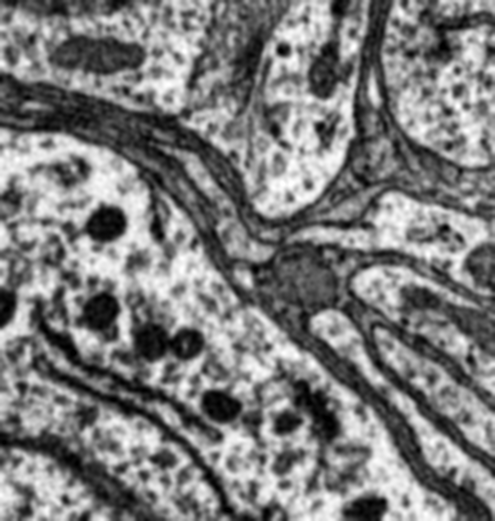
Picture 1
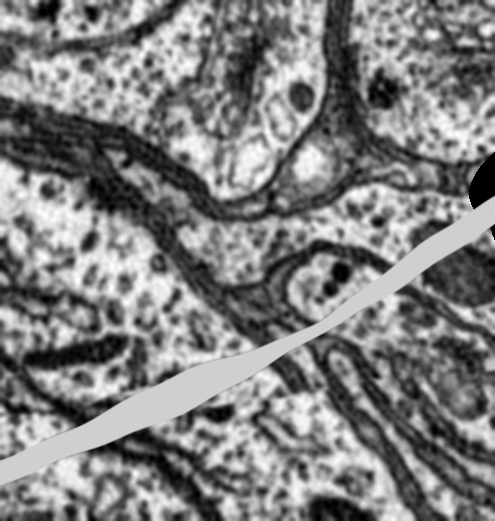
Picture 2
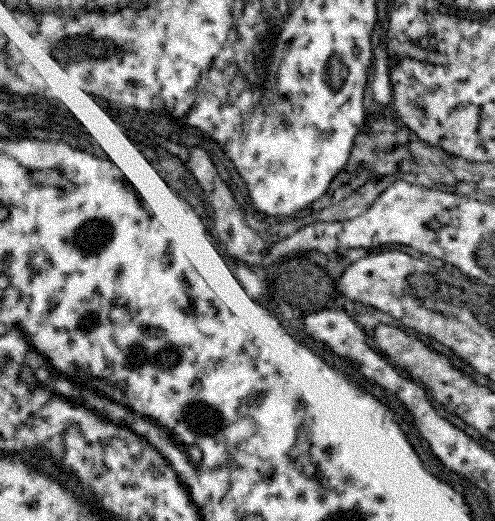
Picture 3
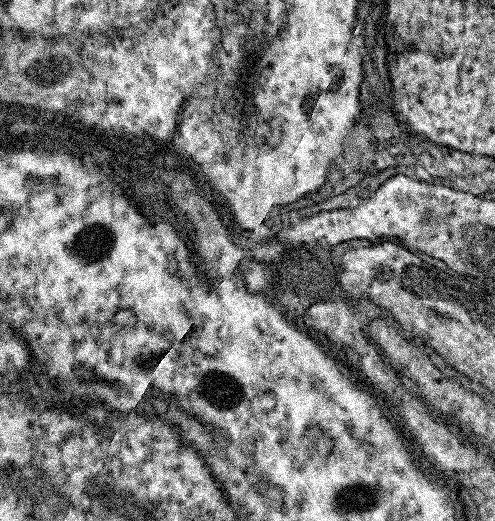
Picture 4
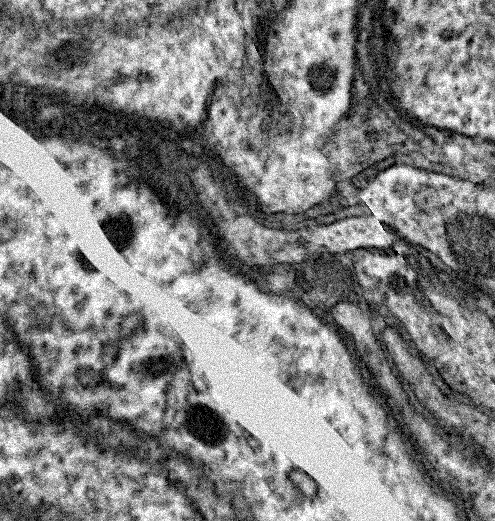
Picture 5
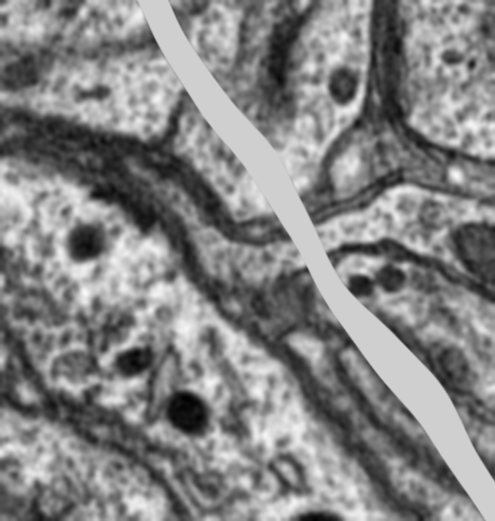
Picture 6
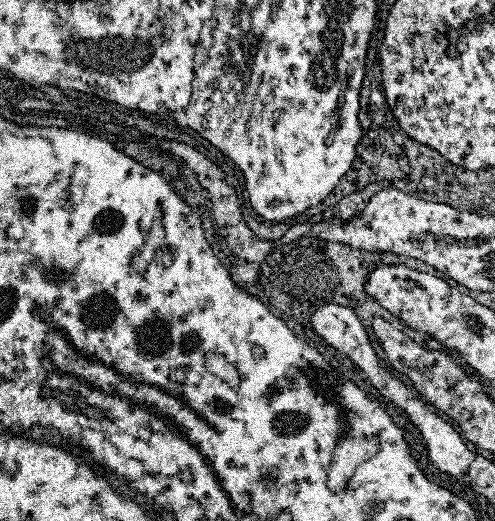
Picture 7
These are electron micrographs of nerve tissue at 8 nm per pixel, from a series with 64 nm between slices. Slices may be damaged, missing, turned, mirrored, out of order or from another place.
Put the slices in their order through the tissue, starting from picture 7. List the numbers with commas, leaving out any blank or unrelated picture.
7, 1, 3, 4, 5, 6, 2

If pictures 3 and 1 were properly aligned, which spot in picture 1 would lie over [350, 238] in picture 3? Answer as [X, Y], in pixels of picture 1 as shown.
[346, 242]

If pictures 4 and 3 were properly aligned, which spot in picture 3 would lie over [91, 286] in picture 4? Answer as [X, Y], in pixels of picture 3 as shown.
[87, 283]

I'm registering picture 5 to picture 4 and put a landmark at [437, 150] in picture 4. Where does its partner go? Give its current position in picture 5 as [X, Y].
[440, 134]

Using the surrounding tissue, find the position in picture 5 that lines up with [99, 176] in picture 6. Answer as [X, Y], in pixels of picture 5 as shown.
[131, 166]

